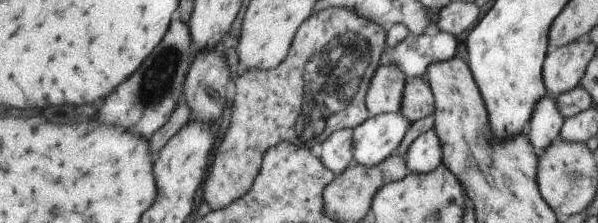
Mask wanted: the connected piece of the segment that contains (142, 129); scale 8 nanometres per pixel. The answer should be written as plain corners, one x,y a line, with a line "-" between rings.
176,16
165,39
149,59
130,77
130,81
126,81
126,85
122,85
122,89
116,89
106,99
106,105
100,111
100,121
108,125
124,125
126,129
132,129
150,139
170,121
174,110
184,97
185,81
195,60
196,49
189,22

